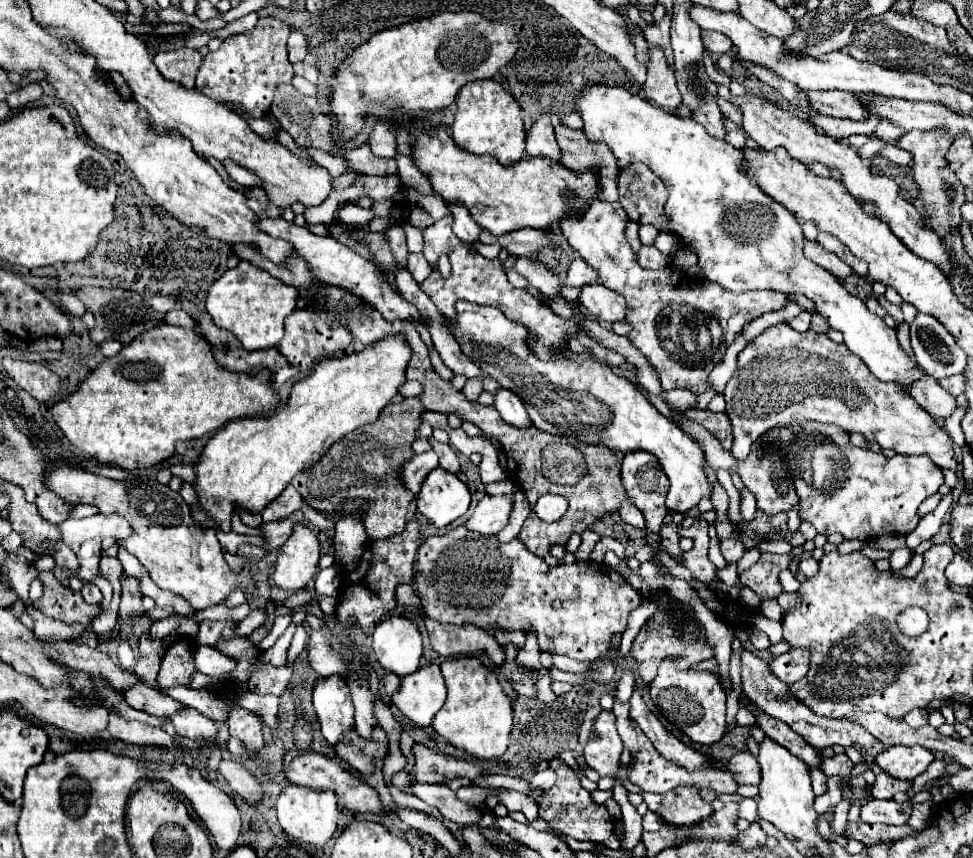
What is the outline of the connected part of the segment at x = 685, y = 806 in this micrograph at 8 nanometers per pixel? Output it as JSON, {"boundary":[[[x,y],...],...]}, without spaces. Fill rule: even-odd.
{"boundary":[[[679,786],[670,793],[642,793],[648,809],[670,825],[696,825],[712,815],[712,805],[704,803],[696,786]]]}

